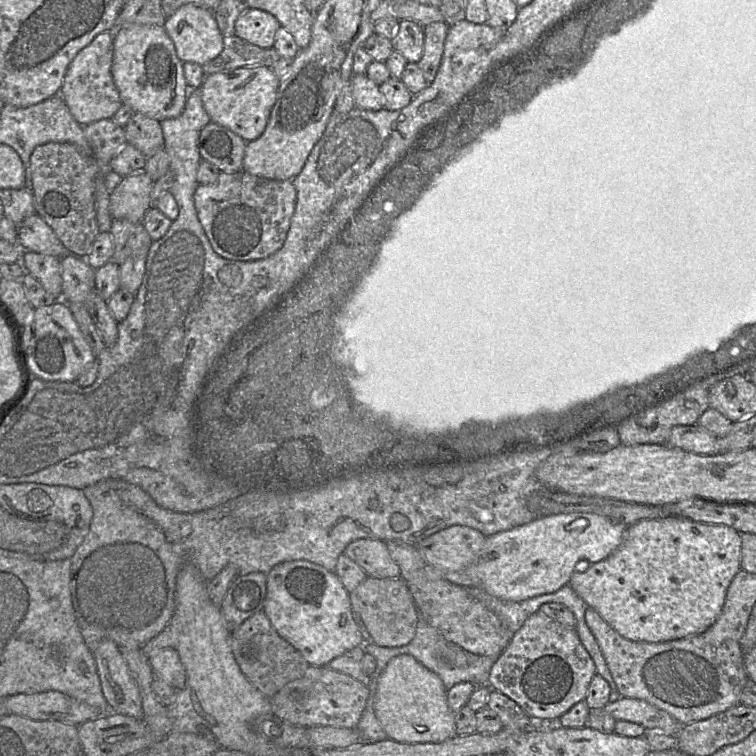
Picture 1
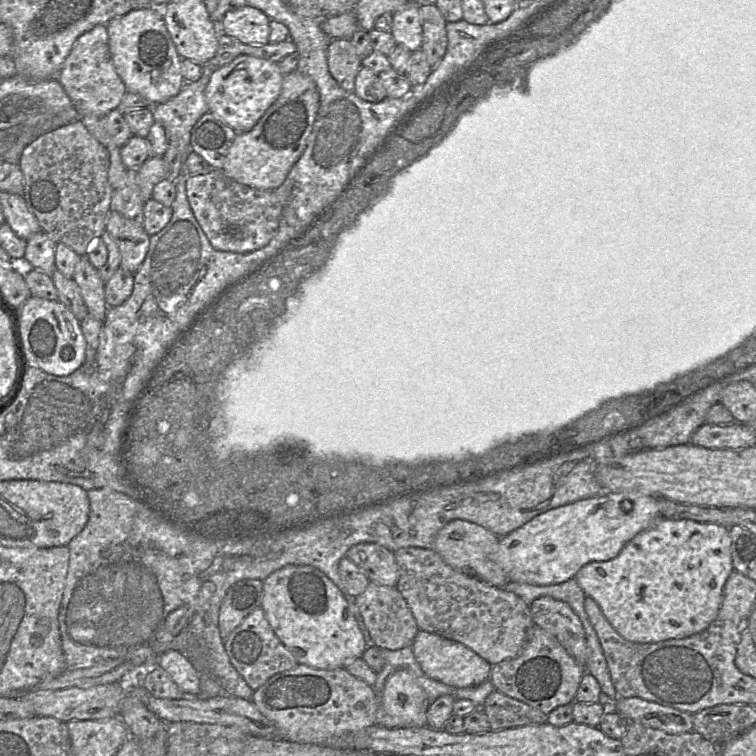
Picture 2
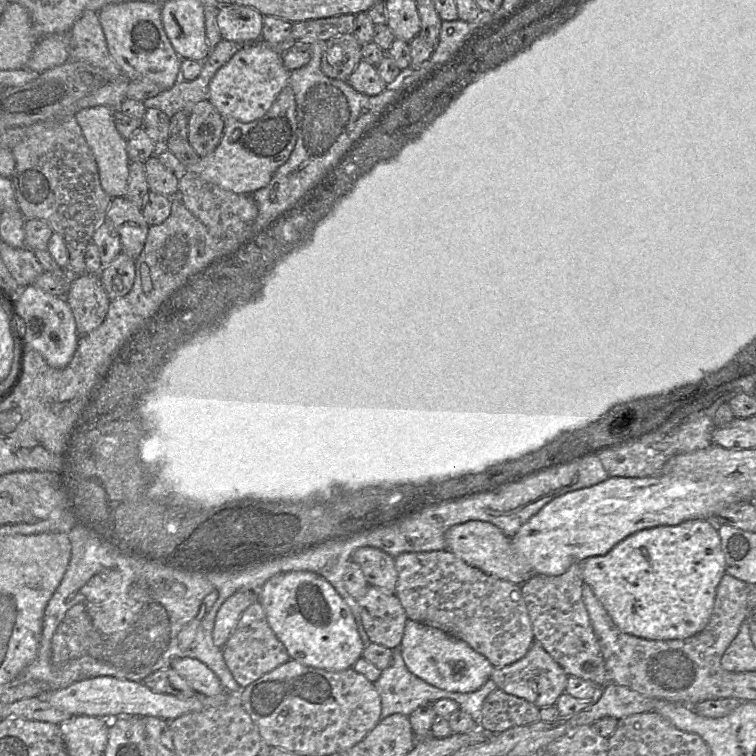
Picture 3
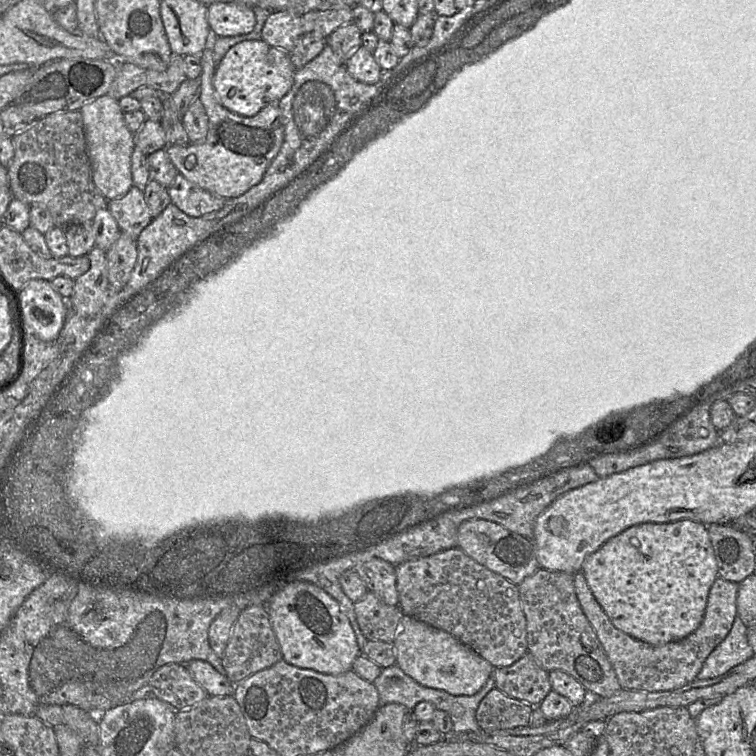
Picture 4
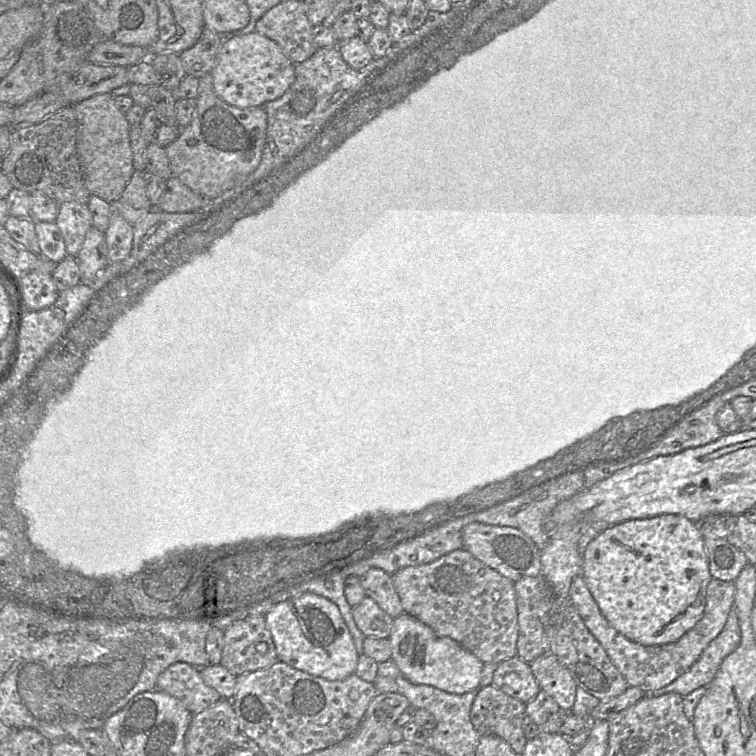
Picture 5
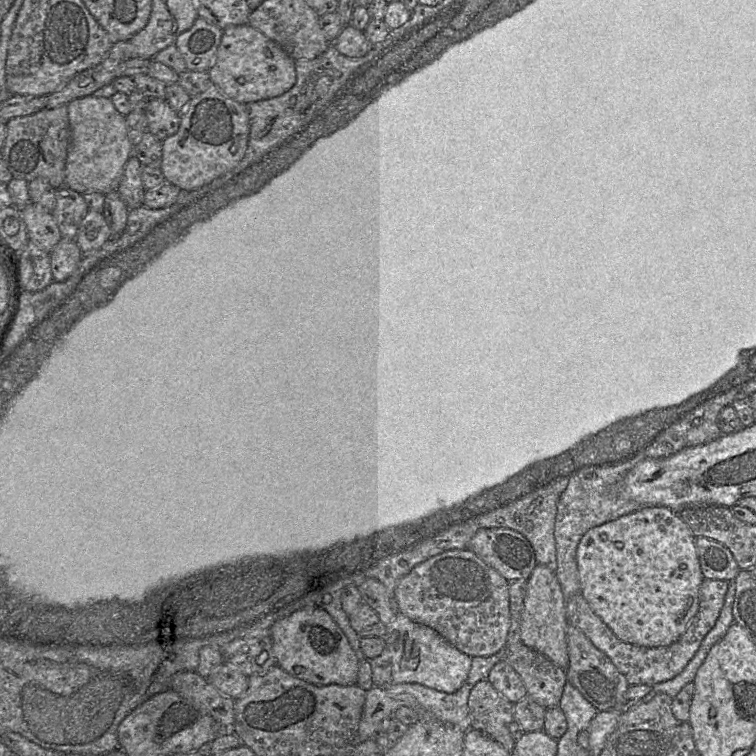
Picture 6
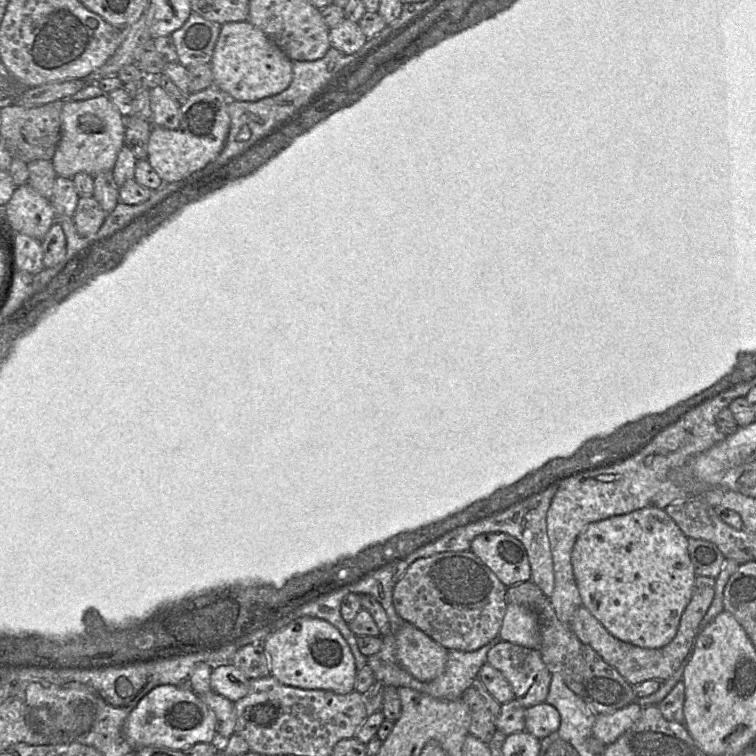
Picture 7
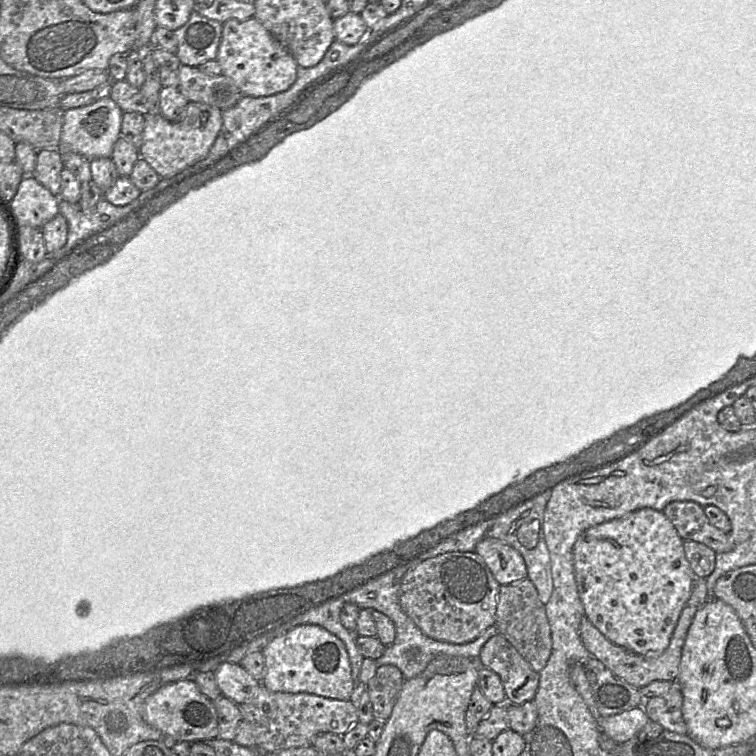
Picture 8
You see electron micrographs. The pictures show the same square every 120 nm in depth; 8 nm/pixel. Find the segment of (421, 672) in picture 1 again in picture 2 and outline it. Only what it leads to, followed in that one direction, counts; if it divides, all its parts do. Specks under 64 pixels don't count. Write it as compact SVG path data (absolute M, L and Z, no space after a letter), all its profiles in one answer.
M405 669L395 671L386 681L382 704L395 723L395 728L426 726L430 704L416 678Z

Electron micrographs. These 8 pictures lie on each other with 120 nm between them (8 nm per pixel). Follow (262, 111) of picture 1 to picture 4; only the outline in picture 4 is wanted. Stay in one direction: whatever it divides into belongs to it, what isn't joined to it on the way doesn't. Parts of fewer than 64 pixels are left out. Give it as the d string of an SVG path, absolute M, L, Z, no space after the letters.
M263 39L247 40L232 46L216 66L213 87L223 107L241 116L252 117L264 107L278 103L291 89L295 71L290 53L269 45Z

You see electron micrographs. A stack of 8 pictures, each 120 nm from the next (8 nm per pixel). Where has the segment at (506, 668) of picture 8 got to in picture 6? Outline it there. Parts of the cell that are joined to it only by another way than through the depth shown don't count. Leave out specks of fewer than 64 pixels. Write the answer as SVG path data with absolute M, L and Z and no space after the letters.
M518 645L517 651L506 649L505 661L521 677L527 697L547 709L559 706L568 682L566 669L525 645Z

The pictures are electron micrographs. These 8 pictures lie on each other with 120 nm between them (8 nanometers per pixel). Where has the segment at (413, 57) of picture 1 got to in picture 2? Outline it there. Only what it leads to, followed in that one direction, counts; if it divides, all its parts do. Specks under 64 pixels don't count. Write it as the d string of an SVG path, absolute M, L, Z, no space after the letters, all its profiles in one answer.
M408 3L405 7L393 13L393 24L390 33L397 45L413 52L421 48L422 26L418 6Z

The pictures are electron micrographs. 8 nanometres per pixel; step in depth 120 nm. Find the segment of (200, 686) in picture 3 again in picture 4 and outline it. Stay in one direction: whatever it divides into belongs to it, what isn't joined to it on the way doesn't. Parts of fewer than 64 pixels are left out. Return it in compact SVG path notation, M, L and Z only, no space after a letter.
M194 659L186 664L193 679L204 689L208 696L227 696L233 692L234 684L226 675L220 674L206 661Z

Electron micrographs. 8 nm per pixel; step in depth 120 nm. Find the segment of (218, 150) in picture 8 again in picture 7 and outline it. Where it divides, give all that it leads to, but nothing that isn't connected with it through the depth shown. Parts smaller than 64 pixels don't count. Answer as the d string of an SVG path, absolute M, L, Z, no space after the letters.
M331 46L325 56L321 59L315 61L294 61L293 79L290 85L282 92L262 98L258 101L229 100L228 112L230 116L230 128L221 152L213 161L198 170L197 173L191 173L192 176L184 180L184 184L210 173L223 164L228 158L239 153L276 129L279 125L290 118L300 107L305 105L322 88L324 88L338 71L356 58L357 57L353 57L346 60L346 57L342 57L342 55L334 51L334 47Z

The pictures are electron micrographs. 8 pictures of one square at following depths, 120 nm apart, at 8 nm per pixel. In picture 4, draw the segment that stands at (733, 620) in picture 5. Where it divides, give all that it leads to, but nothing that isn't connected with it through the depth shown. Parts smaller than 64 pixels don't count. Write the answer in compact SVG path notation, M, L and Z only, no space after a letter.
M736 615L728 635L706 658L697 675L698 680L724 675L731 668L754 656L747 640L747 629L740 617Z

